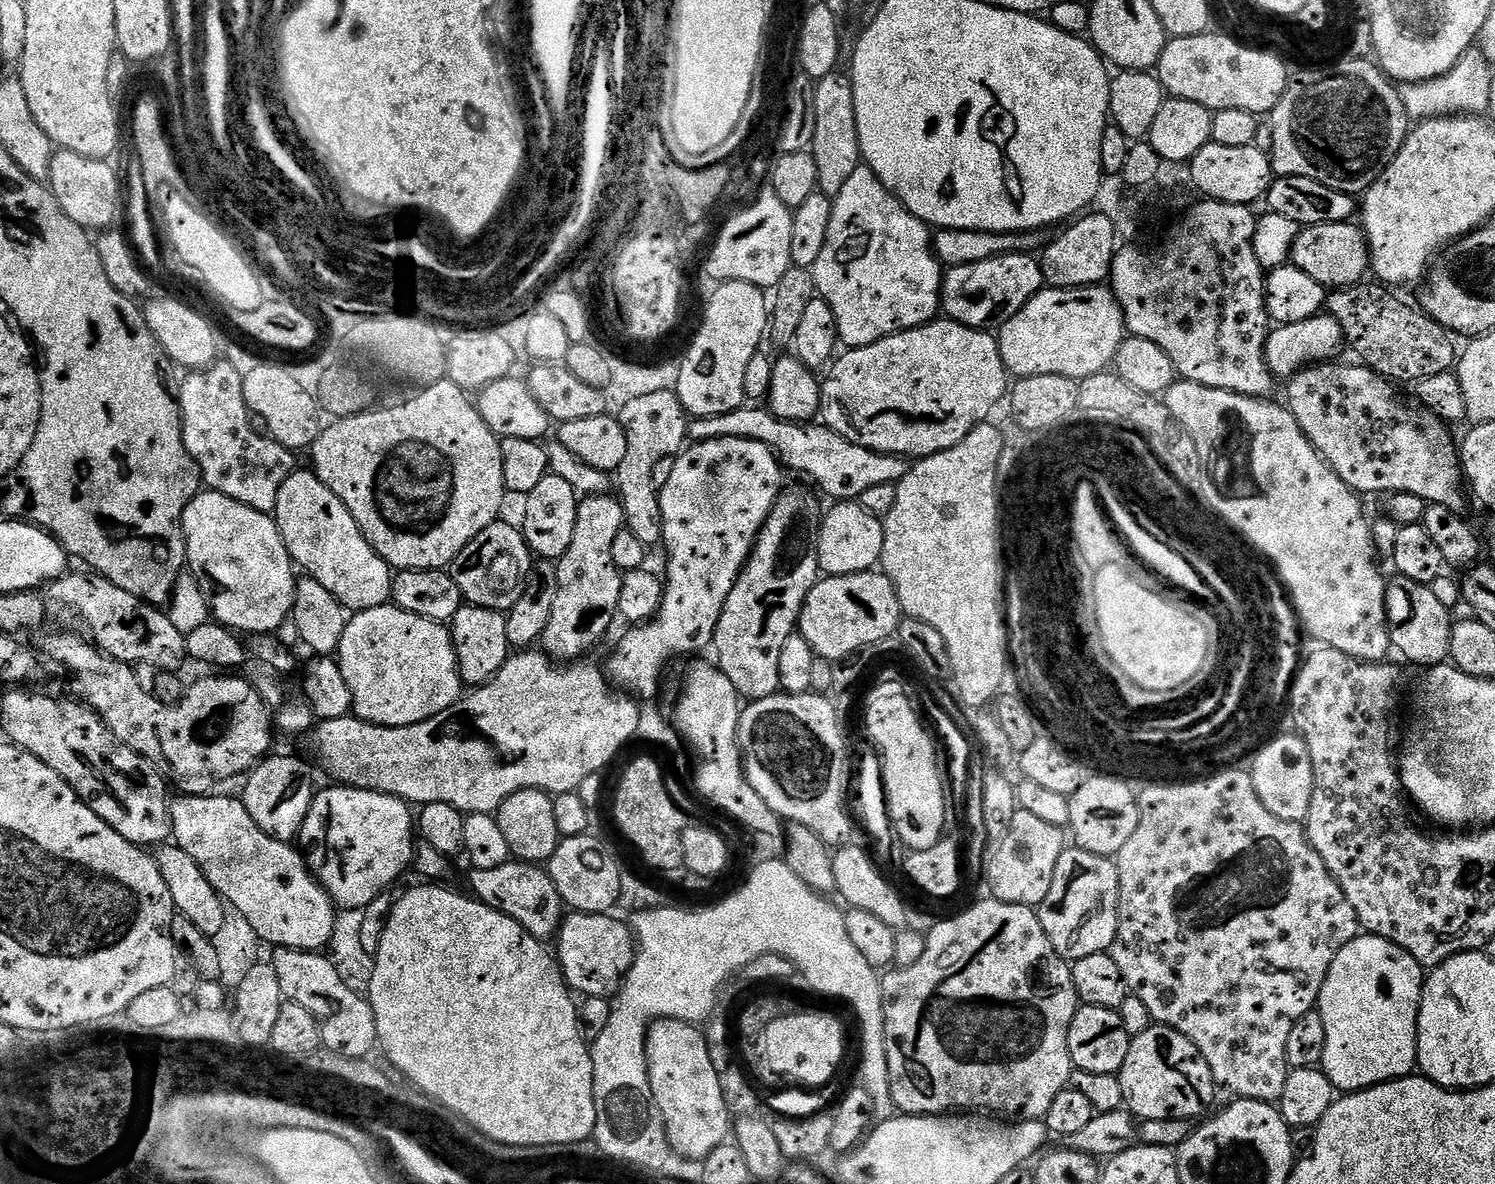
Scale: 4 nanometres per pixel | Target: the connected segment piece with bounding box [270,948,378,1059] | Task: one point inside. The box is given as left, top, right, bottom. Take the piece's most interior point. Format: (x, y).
(347, 1027)

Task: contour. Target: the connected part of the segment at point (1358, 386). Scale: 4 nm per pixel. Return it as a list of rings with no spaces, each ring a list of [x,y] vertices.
[[[1320,363],[1307,367],[1297,372],[1286,384],[1286,407],[1294,414],[1298,426],[1302,426],[1302,434],[1306,434],[1314,450],[1318,450],[1321,458],[1334,470],[1334,474],[1338,474],[1338,478],[1342,478],[1342,482],[1346,482],[1346,486],[1365,497],[1375,492],[1414,494],[1414,498],[1422,498],[1425,505],[1450,506],[1450,510],[1463,513],[1469,497],[1466,495],[1466,481],[1460,467],[1458,444],[1455,439],[1452,441],[1448,433],[1451,432],[1449,425],[1432,412],[1417,411],[1415,407],[1412,409],[1392,389],[1395,387],[1391,383],[1371,368],[1359,363],[1342,363]]]

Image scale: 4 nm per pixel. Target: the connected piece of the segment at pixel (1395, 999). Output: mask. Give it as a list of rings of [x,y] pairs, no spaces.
[[[1361,934],[1356,936],[1342,950],[1338,950],[1338,958],[1334,958],[1334,966],[1326,974],[1326,982],[1320,991],[1320,1003],[1318,1010],[1322,1014],[1322,1023],[1326,1025],[1326,1054],[1322,1071],[1330,1078],[1330,1082],[1341,1093],[1363,1092],[1365,1088],[1373,1088],[1376,1084],[1385,1084],[1391,1080],[1400,1080],[1403,1076],[1413,1075],[1417,1067],[1416,1062],[1416,1023],[1420,1013],[1420,999],[1424,993],[1424,982],[1426,979],[1425,969],[1420,967],[1419,962],[1406,950],[1402,950],[1394,942],[1390,942],[1381,936]]]

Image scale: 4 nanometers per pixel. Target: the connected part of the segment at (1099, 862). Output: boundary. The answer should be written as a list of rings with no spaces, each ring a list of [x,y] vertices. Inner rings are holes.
[[[1075,846],[1065,847],[1054,870],[1054,882],[1038,906],[1038,915],[1050,946],[1064,960],[1075,962],[1112,947],[1120,921],[1120,879],[1115,859],[1090,854]]]

